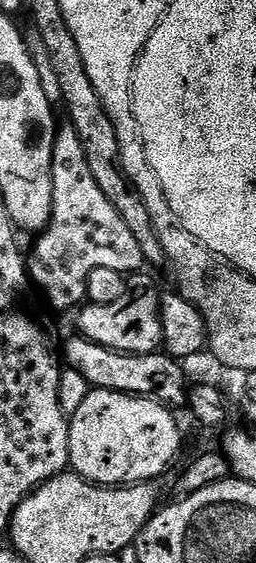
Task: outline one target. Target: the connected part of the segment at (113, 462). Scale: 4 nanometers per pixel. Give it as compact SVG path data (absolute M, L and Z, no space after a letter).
M91 389L90 394L76 408L70 420L70 466L98 486L133 486L135 482L152 482L161 479L161 474L174 462L182 450L182 430L173 418L171 407L162 405L157 398L137 394L125 394L119 390Z

